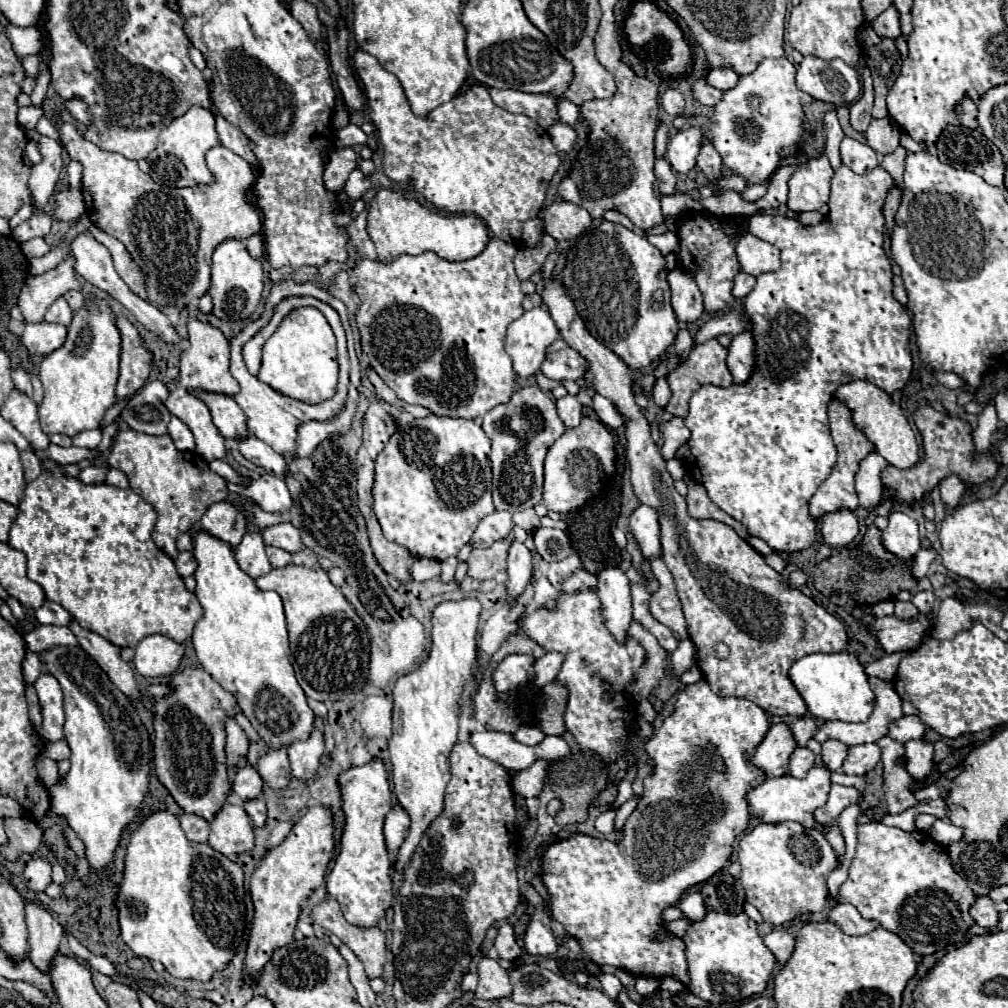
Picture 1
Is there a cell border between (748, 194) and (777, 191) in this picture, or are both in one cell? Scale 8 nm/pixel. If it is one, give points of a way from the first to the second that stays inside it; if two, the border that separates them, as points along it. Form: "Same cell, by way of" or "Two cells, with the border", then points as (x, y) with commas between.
Two cells, with the border (750, 202), (755, 202), (756, 200), (759, 200), (760, 198), (764, 197), (764, 194), (766, 194), (769, 186), (769, 179)

